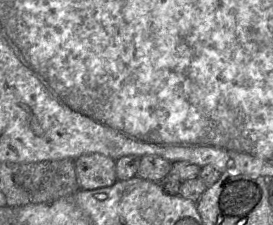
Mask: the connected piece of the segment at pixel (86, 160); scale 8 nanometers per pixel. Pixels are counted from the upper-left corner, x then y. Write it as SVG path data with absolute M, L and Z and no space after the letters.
M99 153L85 154L75 160L80 189L95 190L110 187L118 180L116 160Z

